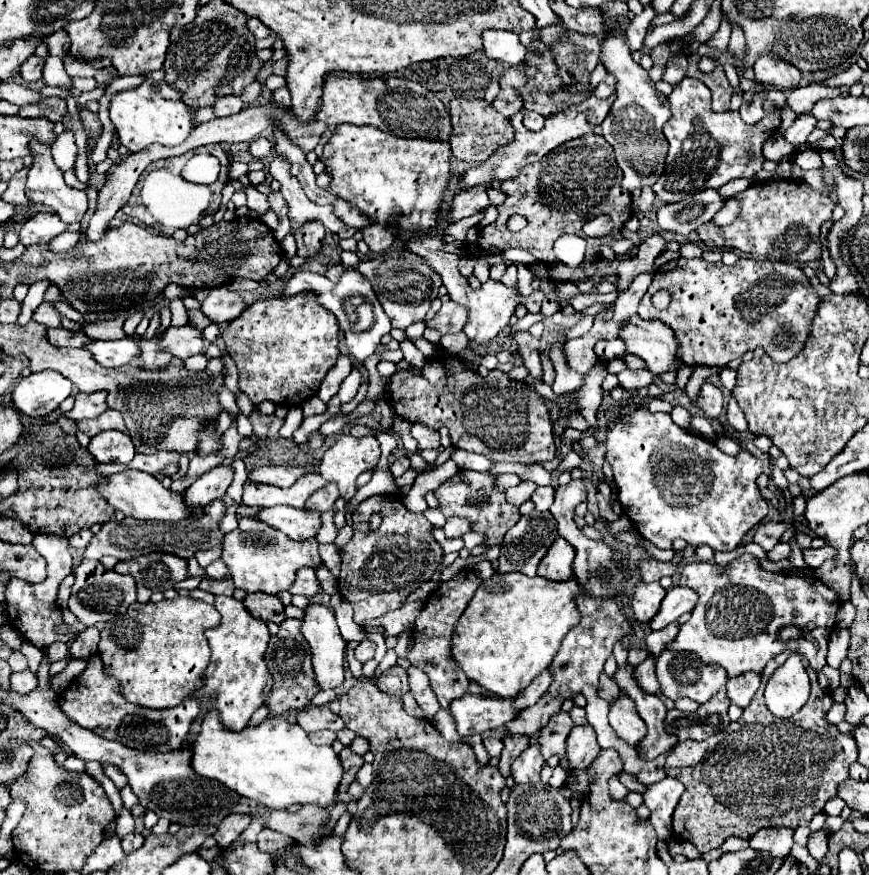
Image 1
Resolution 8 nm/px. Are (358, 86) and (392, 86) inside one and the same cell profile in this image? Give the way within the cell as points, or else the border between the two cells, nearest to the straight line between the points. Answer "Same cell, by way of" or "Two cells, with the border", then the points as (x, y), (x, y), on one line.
Same cell, by way of (391, 87)

